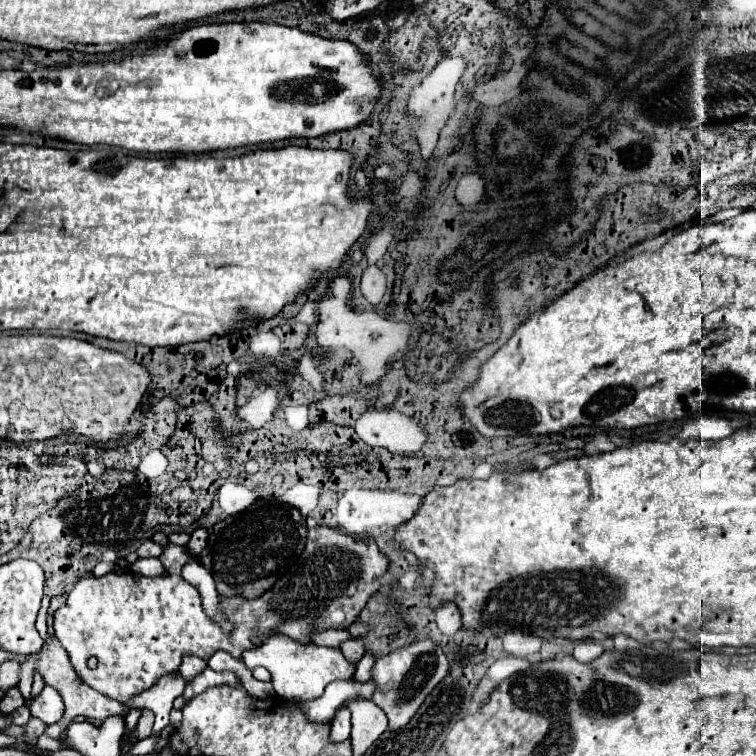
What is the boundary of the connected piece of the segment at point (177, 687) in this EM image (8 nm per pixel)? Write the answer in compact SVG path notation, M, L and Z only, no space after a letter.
M180 673L166 675L162 677L150 691L144 691L140 697L134 697L128 707L138 707L138 709L152 709L156 715L154 721L153 735L158 735L164 727L170 725L170 709L172 701L182 695L186 687L186 679Z

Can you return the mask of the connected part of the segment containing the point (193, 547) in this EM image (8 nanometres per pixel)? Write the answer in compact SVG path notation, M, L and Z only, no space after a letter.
M196 529L186 545L186 553L192 557L192 559L198 559L198 555L202 553L202 549L206 547L206 541L208 541L208 533L206 529Z

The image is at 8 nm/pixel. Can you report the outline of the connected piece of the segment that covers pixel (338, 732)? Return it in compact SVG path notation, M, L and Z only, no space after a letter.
M348 707L338 709L336 717L332 719L332 731L330 739L332 741L346 741L351 734L351 712Z

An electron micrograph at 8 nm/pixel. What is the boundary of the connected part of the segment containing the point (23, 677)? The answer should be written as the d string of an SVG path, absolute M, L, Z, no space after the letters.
M28 659L26 663L20 665L20 683L18 683L18 689L22 691L24 699L30 697L30 689L32 689L32 683L34 683L34 659Z

